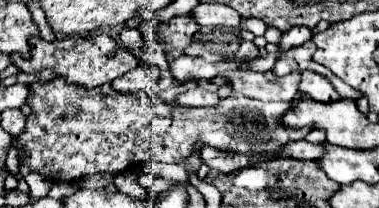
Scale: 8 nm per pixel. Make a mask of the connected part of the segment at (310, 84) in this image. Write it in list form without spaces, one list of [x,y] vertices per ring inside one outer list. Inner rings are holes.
[[[310,70],[302,72],[302,80],[300,80],[298,90],[308,94],[310,98],[322,100],[322,102],[330,102],[330,100],[338,100],[340,98],[328,78],[324,78],[324,76],[316,74],[316,72],[310,72]]]

